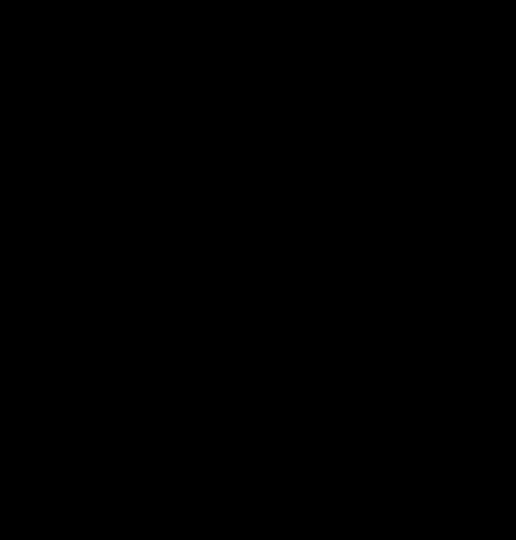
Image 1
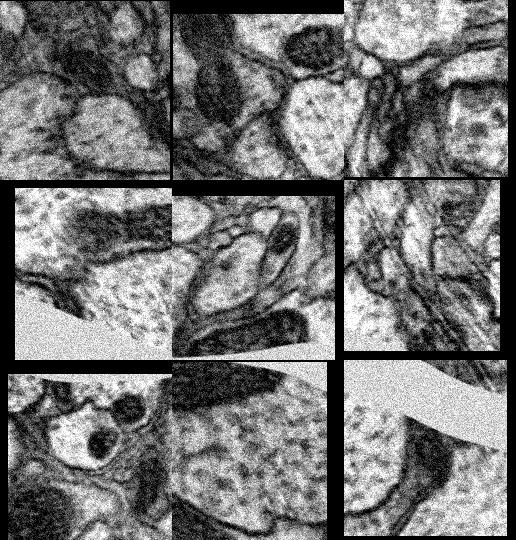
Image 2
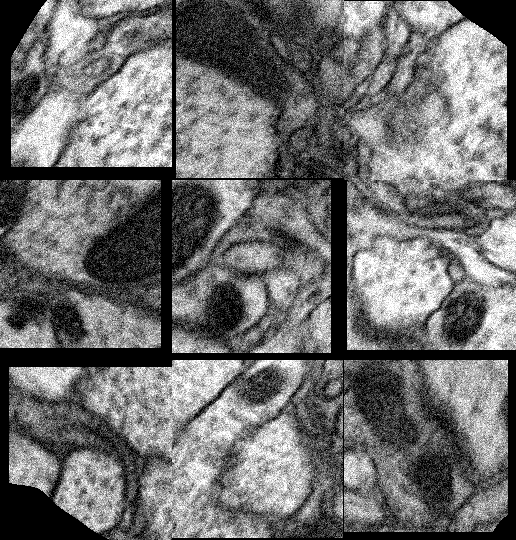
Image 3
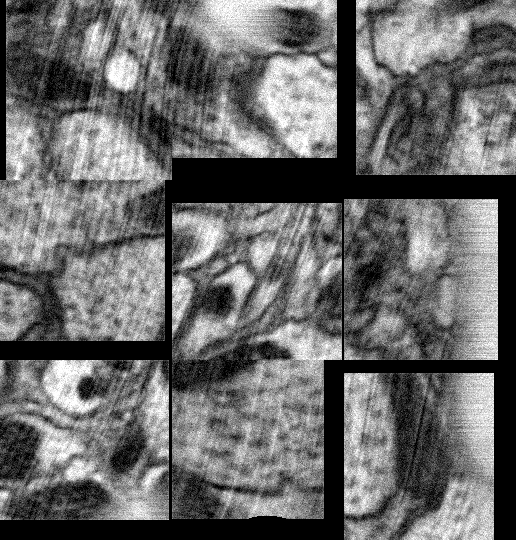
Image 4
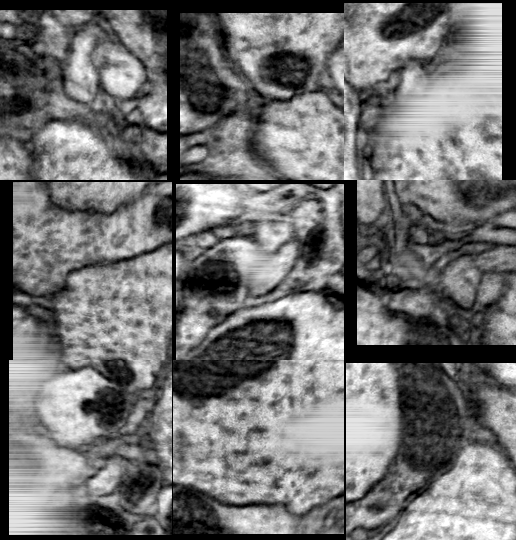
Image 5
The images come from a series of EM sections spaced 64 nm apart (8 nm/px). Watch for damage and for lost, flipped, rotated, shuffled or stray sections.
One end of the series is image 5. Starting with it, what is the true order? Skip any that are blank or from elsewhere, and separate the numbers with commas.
5, 3, 4, 2

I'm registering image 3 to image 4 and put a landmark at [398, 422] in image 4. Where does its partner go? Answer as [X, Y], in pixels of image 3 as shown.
[227, 65]

